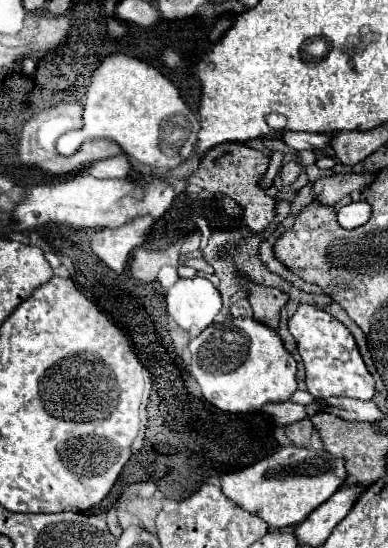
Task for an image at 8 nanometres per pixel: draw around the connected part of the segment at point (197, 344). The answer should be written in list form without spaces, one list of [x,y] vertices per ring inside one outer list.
[[[226,318],[212,324],[190,342],[190,372],[202,388],[202,398],[230,412],[258,412],[268,402],[286,402],[298,390],[296,360],[284,348],[280,336],[258,320]]]

